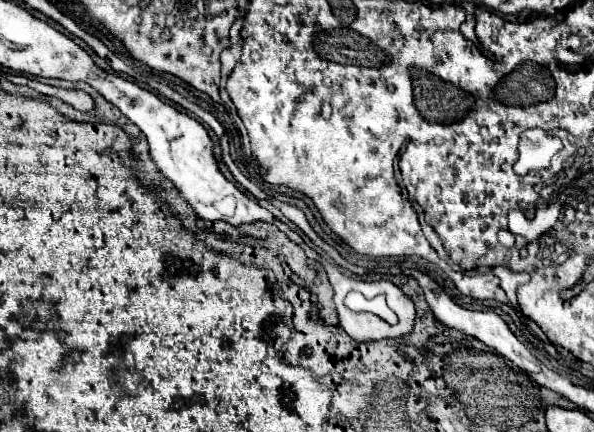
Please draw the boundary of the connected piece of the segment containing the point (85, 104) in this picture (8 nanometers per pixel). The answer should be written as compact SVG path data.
M25 77L25 85L31 85L35 91L39 91L41 95L49 95L49 97L57 97L61 99L63 103L75 107L77 111L93 111L95 109L95 103L93 99L81 91L81 89L61 89L61 87L51 87L51 85L45 85L41 81L35 81L35 79L27 79Z

